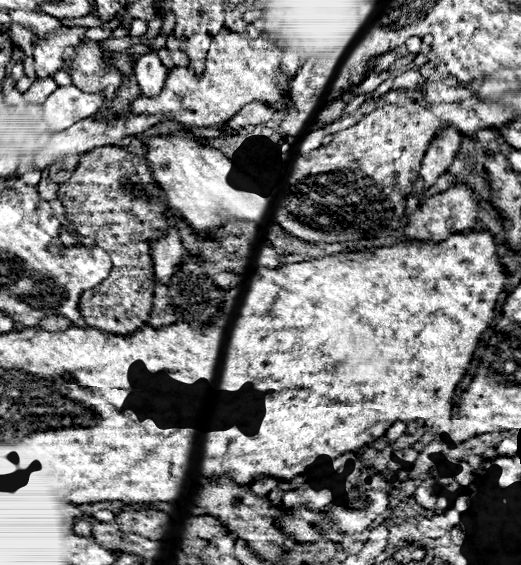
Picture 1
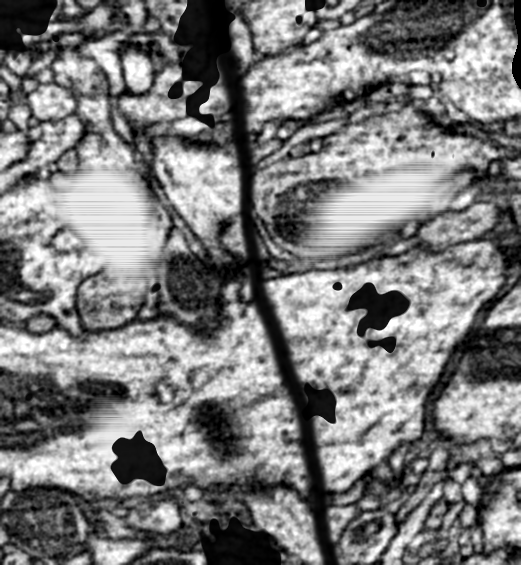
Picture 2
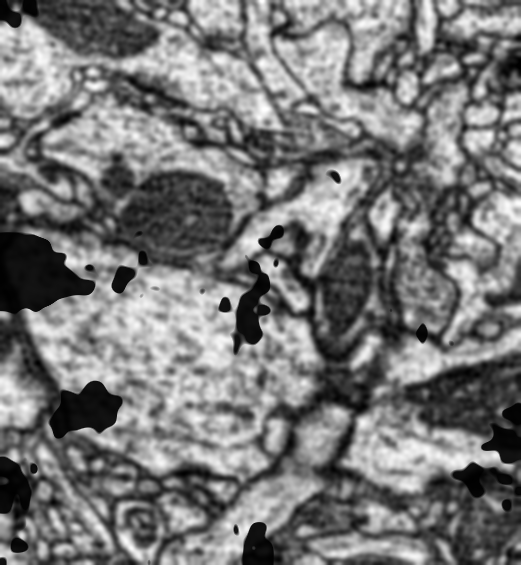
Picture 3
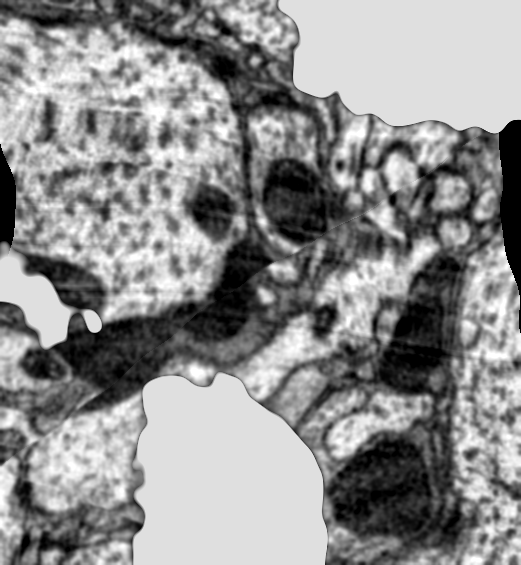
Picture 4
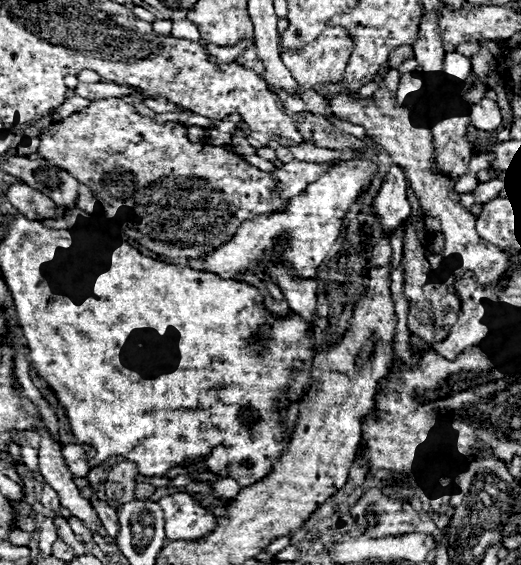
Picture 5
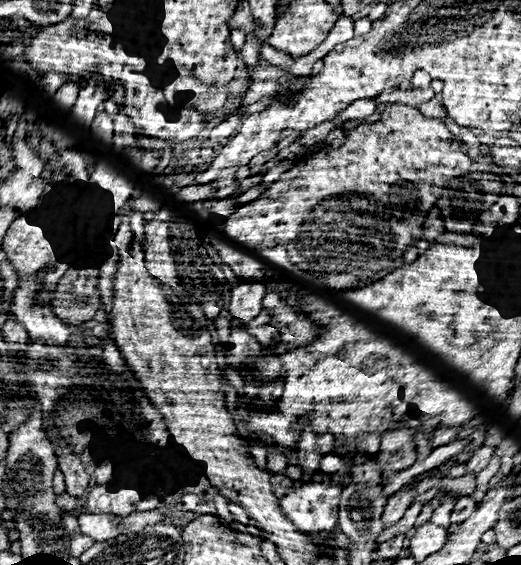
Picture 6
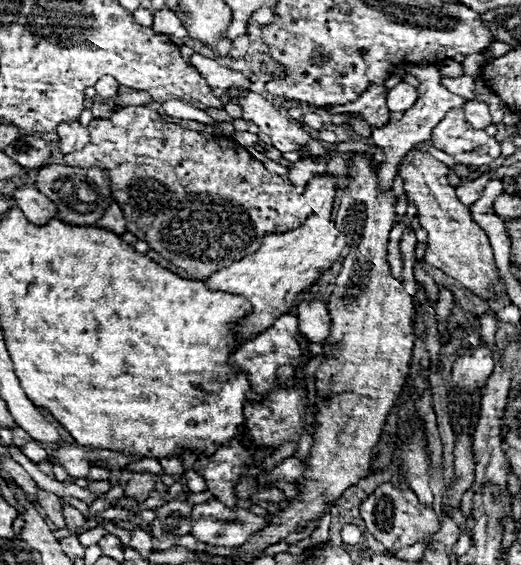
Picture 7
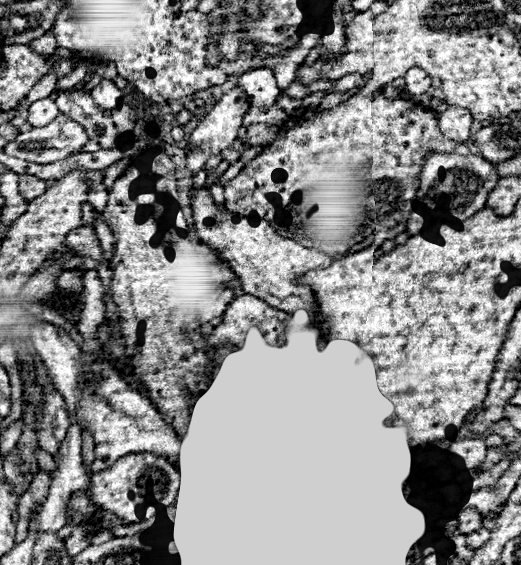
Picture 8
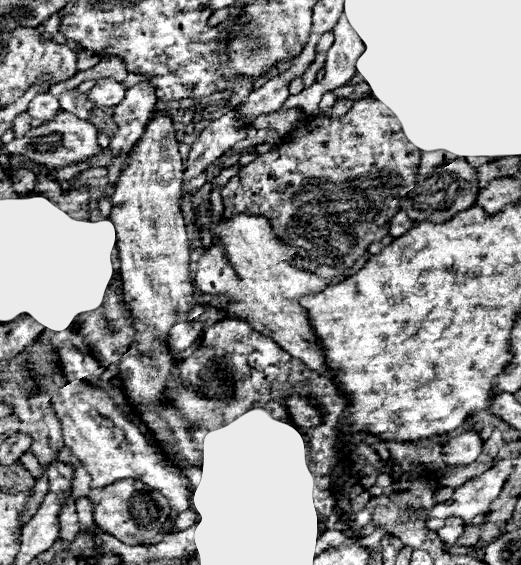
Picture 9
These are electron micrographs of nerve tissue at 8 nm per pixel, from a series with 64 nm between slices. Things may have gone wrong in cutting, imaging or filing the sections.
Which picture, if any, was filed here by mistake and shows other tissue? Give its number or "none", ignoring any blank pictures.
4

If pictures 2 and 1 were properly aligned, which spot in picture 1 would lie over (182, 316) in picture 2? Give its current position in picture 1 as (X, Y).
(190, 329)

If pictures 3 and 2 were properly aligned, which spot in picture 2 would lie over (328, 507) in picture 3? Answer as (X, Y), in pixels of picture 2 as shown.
(209, 503)

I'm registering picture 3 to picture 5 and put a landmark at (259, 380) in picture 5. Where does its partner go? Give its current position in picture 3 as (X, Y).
(257, 385)

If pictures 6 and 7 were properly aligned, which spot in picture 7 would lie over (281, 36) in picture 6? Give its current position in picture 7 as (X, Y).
(220, 16)

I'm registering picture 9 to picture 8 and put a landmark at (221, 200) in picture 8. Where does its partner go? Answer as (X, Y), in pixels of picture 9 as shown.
(222, 196)

